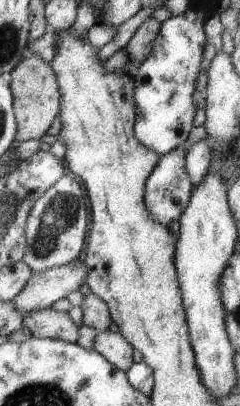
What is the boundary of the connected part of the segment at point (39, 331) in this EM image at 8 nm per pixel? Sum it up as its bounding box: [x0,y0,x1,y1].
[22,307,79,343]

